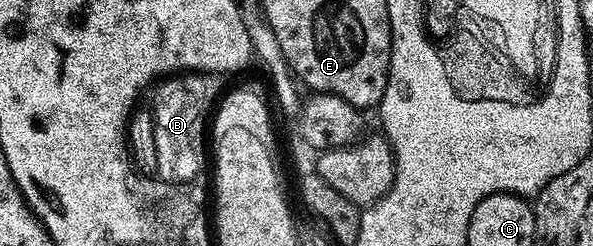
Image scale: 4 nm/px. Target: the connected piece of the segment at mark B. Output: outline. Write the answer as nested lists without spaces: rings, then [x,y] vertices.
[[[183,72],[170,75],[158,83],[159,88],[153,96],[151,111],[153,116],[154,140],[157,153],[156,177],[172,184],[187,184],[194,181],[205,164],[205,112],[220,92],[223,82],[222,75]]]

